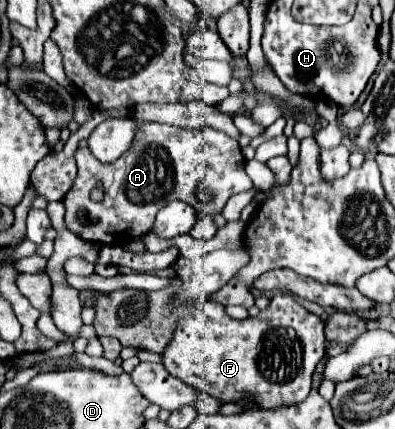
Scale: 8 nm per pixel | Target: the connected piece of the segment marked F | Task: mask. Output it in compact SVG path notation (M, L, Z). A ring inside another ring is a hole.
M274 295L264 311L242 321L228 317L224 305L204 301L200 309L180 319L174 339L164 351L164 367L172 377L184 381L190 387L196 387L198 391L222 403L240 403L240 399L250 395L262 409L274 409L284 403L300 403L304 401L304 397L308 397L312 389L312 373L316 363L324 355L324 347L324 323L318 315L304 309L290 295Z

